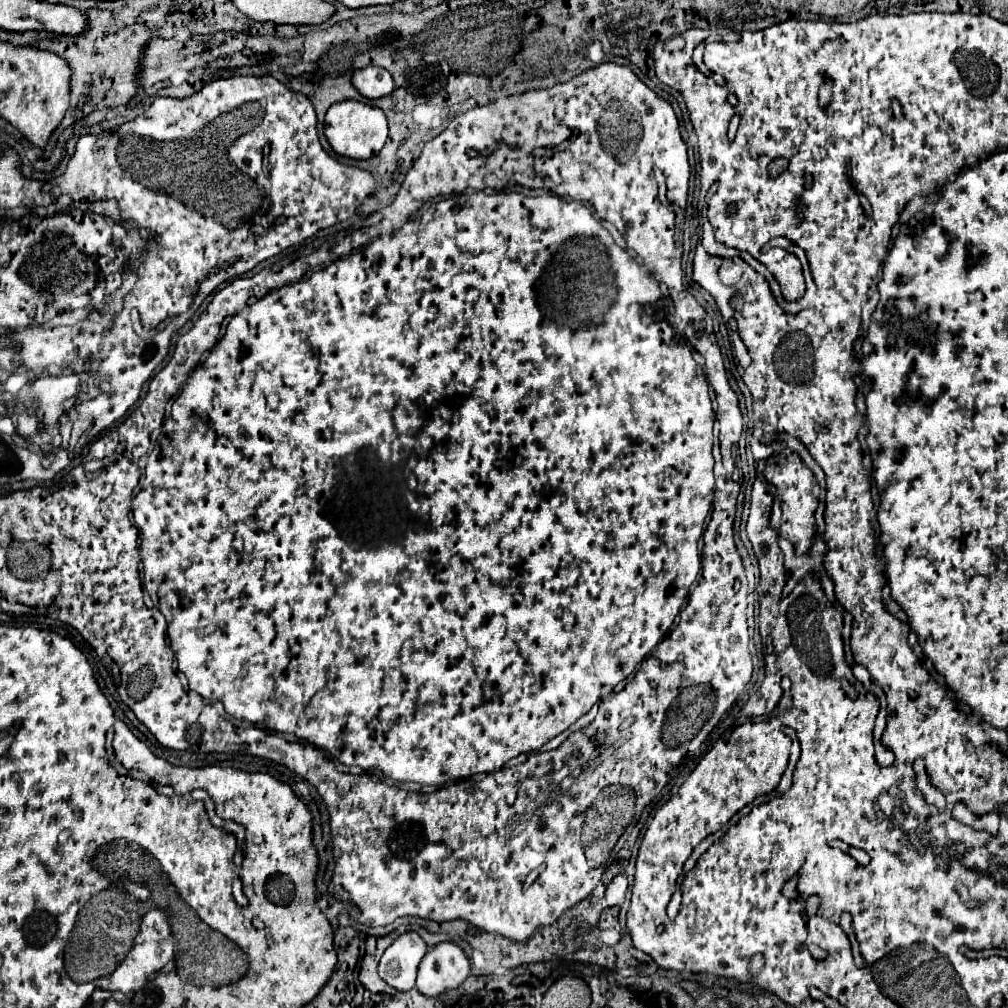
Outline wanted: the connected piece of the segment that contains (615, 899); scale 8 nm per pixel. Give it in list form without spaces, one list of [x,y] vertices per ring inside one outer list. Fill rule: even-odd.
[[[616,875],[610,885],[606,887],[606,893],[604,893],[604,899],[608,903],[608,907],[612,905],[620,905],[624,901],[624,895],[626,895],[626,887],[628,887],[628,881],[624,875]]]

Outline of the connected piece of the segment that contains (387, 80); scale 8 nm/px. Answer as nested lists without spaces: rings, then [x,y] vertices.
[[[364,67],[360,71],[352,71],[352,85],[368,99],[378,99],[394,91],[394,81],[382,67]]]

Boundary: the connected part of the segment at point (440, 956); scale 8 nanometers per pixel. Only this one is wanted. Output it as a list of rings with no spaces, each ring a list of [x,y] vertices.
[[[438,943],[420,961],[416,989],[426,997],[438,997],[458,987],[468,975],[470,961],[466,953],[454,943]]]

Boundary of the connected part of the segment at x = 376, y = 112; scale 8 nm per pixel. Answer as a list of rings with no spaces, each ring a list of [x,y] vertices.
[[[340,101],[340,103],[334,103],[326,113],[324,135],[330,147],[338,155],[352,157],[352,159],[370,159],[372,155],[380,153],[380,149],[384,147],[388,137],[388,123],[386,123],[384,111],[378,107],[370,107],[360,101]]]

